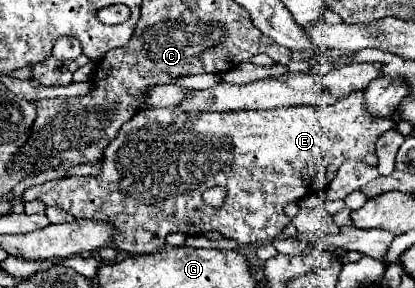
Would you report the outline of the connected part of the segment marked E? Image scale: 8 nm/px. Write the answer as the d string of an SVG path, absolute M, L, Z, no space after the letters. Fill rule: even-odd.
M352 92L350 96L338 100L332 106L290 106L290 108L274 108L274 110L232 110L232 112L184 112L178 106L170 106L170 108L144 108L140 112L134 114L134 118L124 124L124 128L120 128L118 138L114 138L108 148L104 150L104 160L102 160L102 172L92 178L62 178L62 180L54 180L54 182L44 182L40 186L32 186L24 192L24 202L30 200L42 200L46 206L58 206L70 214L74 214L74 218L88 218L88 220L102 220L102 222L112 222L116 224L116 248L126 250L130 254L150 254L156 250L162 250L166 246L166 236L172 232L182 232L188 236L202 236L210 230L218 230L224 238L232 238L240 244L254 244L254 242L266 242L266 240L274 240L276 236L282 234L282 228L286 228L290 224L290 218L284 214L284 206L290 202L298 202L308 194L320 194L322 190L328 188L328 184L332 182L332 178L336 176L338 168L342 166L344 160L354 158L354 160L362 160L366 154L374 154L374 146L380 134L384 134L386 130L394 128L398 122L398 112L394 112L394 116L386 116L386 118L378 118L374 114L370 114L366 110L364 104L364 92ZM212 186L224 186L228 190L226 196L226 204L218 210L206 206L202 202L202 194L204 190L212 188Z

